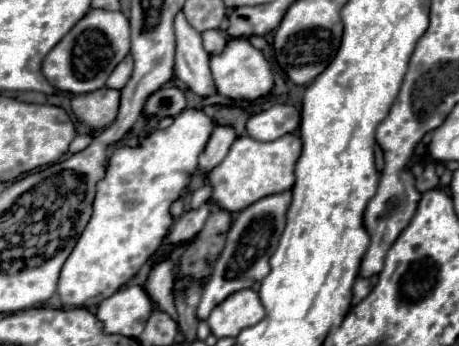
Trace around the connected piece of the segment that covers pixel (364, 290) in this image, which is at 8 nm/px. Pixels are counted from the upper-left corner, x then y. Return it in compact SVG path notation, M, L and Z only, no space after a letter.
M359 277L359 279L355 281L355 287L353 287L353 301L351 301L351 307L357 305L357 303L361 303L361 301L371 293L371 289L373 289L375 283L377 283L377 277L371 277L371 279Z

